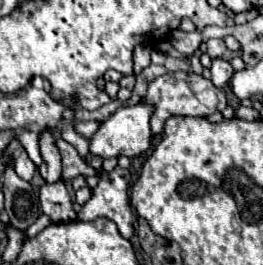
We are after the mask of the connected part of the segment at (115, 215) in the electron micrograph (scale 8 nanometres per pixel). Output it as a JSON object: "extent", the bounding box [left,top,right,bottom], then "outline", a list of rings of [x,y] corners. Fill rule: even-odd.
{"extent":[77,168,133,238],"outline":[[[115,168],[101,176],[97,188],[93,188],[91,200],[77,214],[79,220],[109,218],[117,224],[123,238],[133,236],[133,210],[129,206],[129,170]]]}

